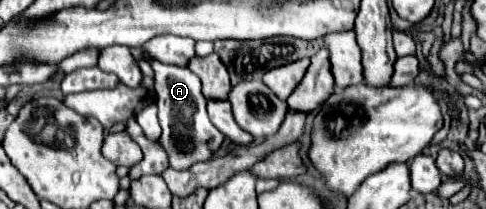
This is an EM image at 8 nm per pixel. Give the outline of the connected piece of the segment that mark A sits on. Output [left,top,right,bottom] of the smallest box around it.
[142,51,224,171]

